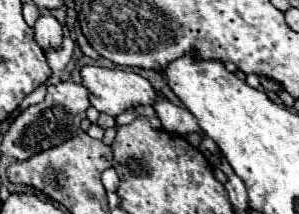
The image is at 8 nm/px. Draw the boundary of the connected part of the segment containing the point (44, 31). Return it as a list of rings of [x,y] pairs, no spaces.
[[[40,17],[34,25],[34,41],[42,47],[42,51],[58,49],[62,45],[62,25],[54,17]]]

